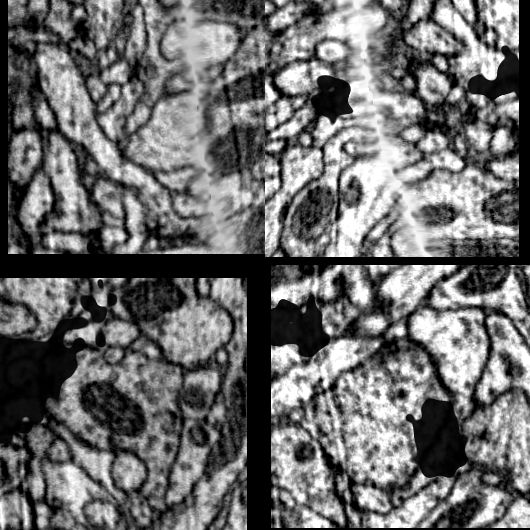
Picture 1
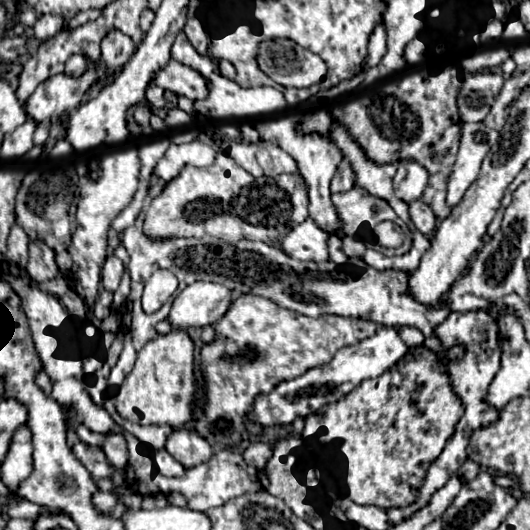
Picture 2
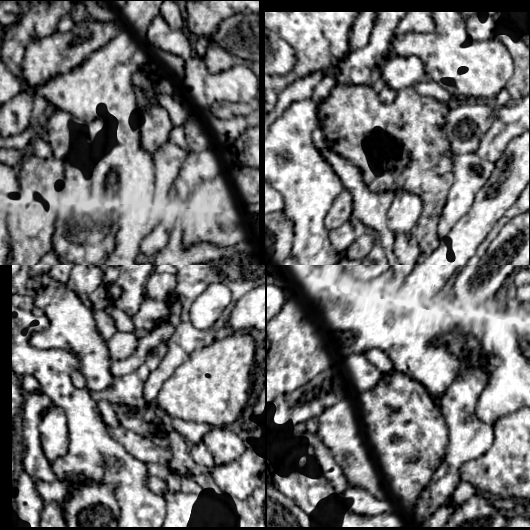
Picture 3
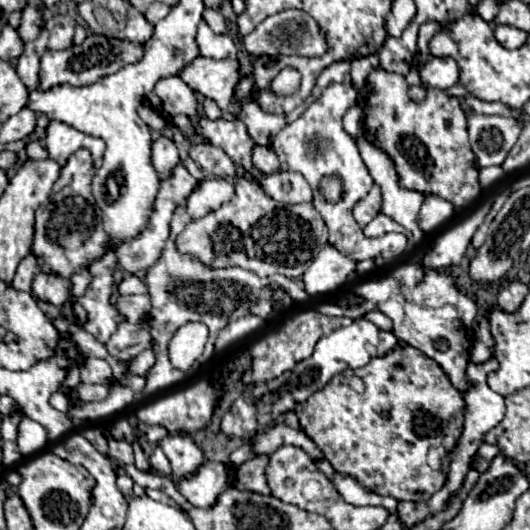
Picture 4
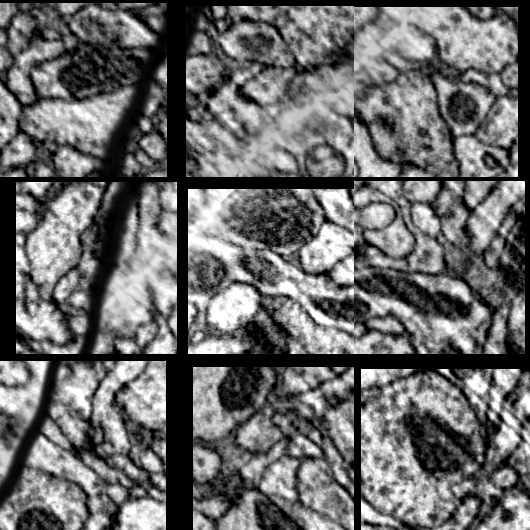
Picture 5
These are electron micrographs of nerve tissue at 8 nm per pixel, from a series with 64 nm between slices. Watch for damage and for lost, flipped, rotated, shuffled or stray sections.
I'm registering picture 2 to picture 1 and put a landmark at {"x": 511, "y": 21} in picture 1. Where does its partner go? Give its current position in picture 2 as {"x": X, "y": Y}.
{"x": 244, "y": 57}

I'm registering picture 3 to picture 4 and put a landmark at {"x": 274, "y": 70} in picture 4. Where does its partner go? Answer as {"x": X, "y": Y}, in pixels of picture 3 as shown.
{"x": 229, "y": 71}

